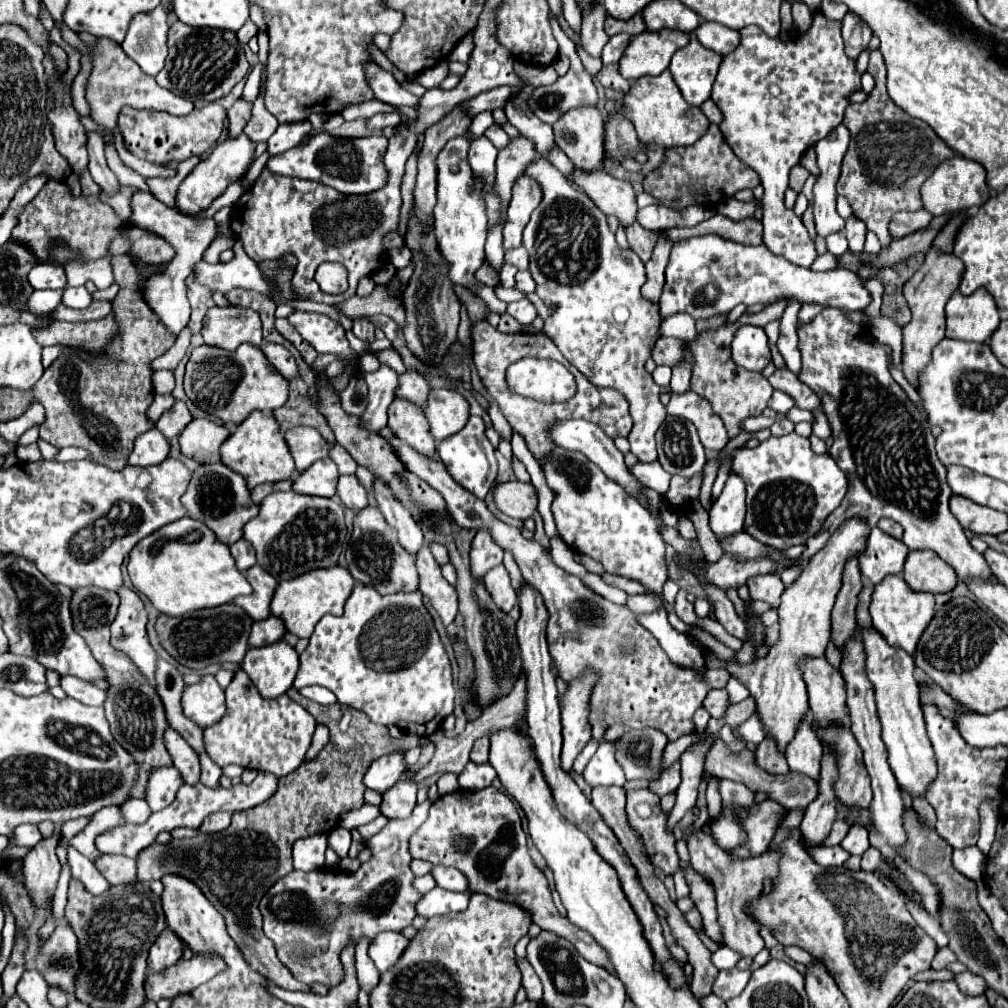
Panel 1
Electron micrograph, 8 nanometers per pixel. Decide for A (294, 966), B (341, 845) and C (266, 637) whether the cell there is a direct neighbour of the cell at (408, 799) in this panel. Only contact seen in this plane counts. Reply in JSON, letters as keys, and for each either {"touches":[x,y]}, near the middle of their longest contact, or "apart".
{"A":{"touches":[403,818]},"B":"apart","C":"apart"}

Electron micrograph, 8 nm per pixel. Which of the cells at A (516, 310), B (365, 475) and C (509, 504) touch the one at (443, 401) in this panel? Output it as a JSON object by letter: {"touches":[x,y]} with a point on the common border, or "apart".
{"A":"apart","B":"apart","C":"apart"}

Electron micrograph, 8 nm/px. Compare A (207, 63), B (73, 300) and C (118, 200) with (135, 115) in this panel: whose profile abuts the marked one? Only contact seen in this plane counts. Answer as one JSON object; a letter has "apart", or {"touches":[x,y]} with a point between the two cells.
{"A":{"touches":[210,102]},"B":"apart","C":"apart"}

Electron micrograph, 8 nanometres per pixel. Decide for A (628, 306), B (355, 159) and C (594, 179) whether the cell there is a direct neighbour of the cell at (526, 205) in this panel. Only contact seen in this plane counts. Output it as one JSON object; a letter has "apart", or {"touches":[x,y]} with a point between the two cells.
{"A":{"touches":[536,207]},"B":"apart","C":"apart"}

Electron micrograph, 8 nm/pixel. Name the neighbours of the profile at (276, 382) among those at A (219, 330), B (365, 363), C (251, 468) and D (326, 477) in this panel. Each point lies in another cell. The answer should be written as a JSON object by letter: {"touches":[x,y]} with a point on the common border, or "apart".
{"A":{"touches":[231,351]},"B":"apart","C":{"touches":[250,413]},"D":"apart"}

